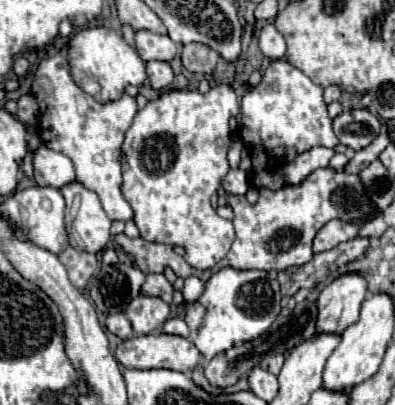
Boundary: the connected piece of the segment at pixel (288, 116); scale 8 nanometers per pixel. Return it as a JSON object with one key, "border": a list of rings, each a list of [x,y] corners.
{"border":[[[285,59],[271,61],[261,83],[243,97],[239,137],[251,149],[251,183],[257,189],[281,189],[285,185],[283,165],[307,149],[319,145],[333,149],[339,143],[331,129],[327,105],[323,103],[323,89]]]}

